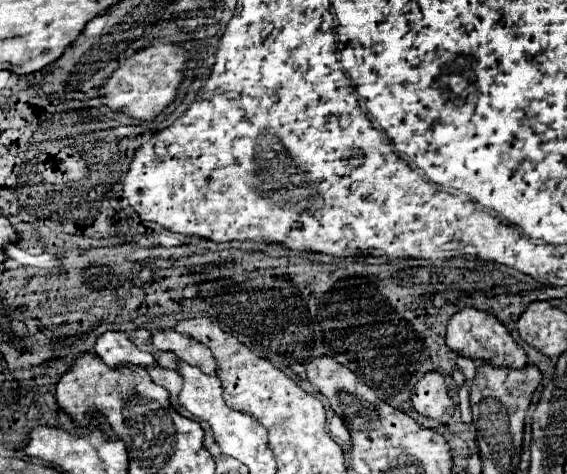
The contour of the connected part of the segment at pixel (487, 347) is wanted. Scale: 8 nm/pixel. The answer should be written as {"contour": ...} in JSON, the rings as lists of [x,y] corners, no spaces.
{"contour":[[[464,308],[450,318],[448,332],[446,332],[446,346],[460,356],[466,356],[472,360],[482,360],[496,368],[516,368],[518,370],[528,364],[524,350],[512,340],[506,326],[496,316],[476,310],[476,308]]]}

